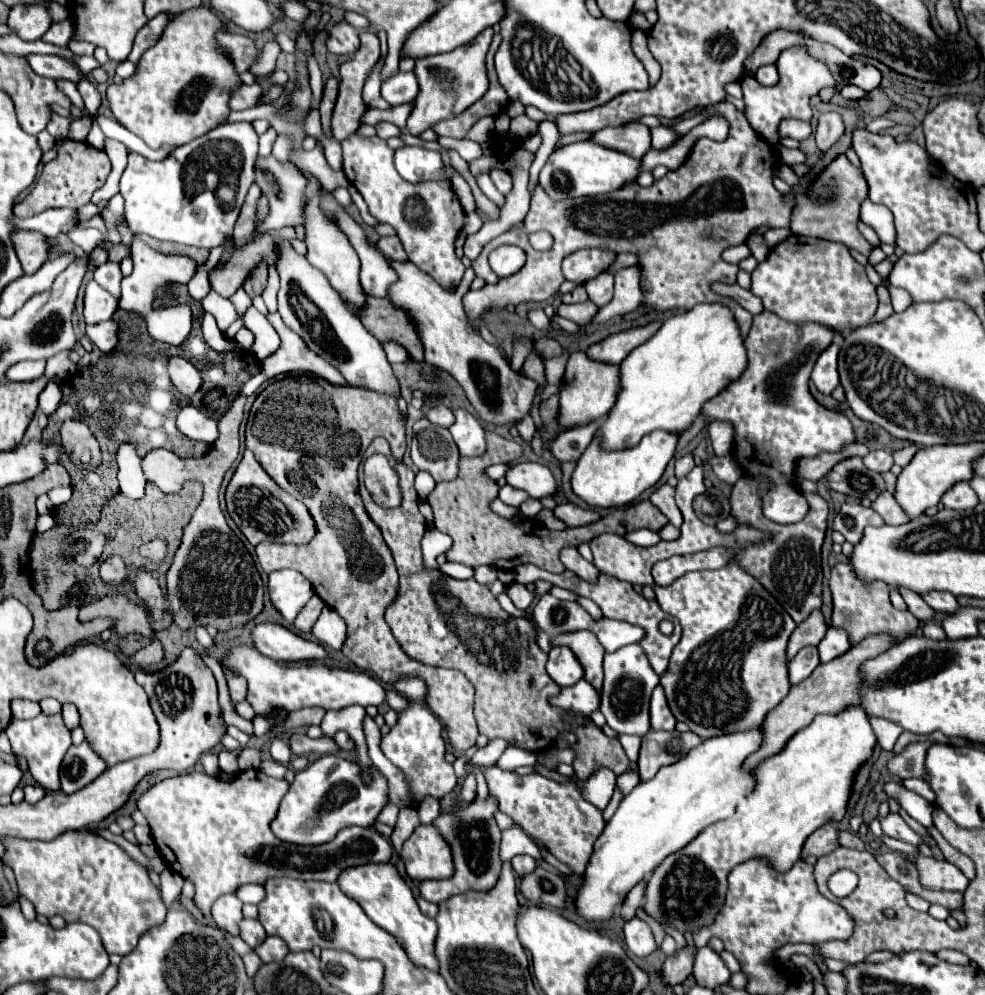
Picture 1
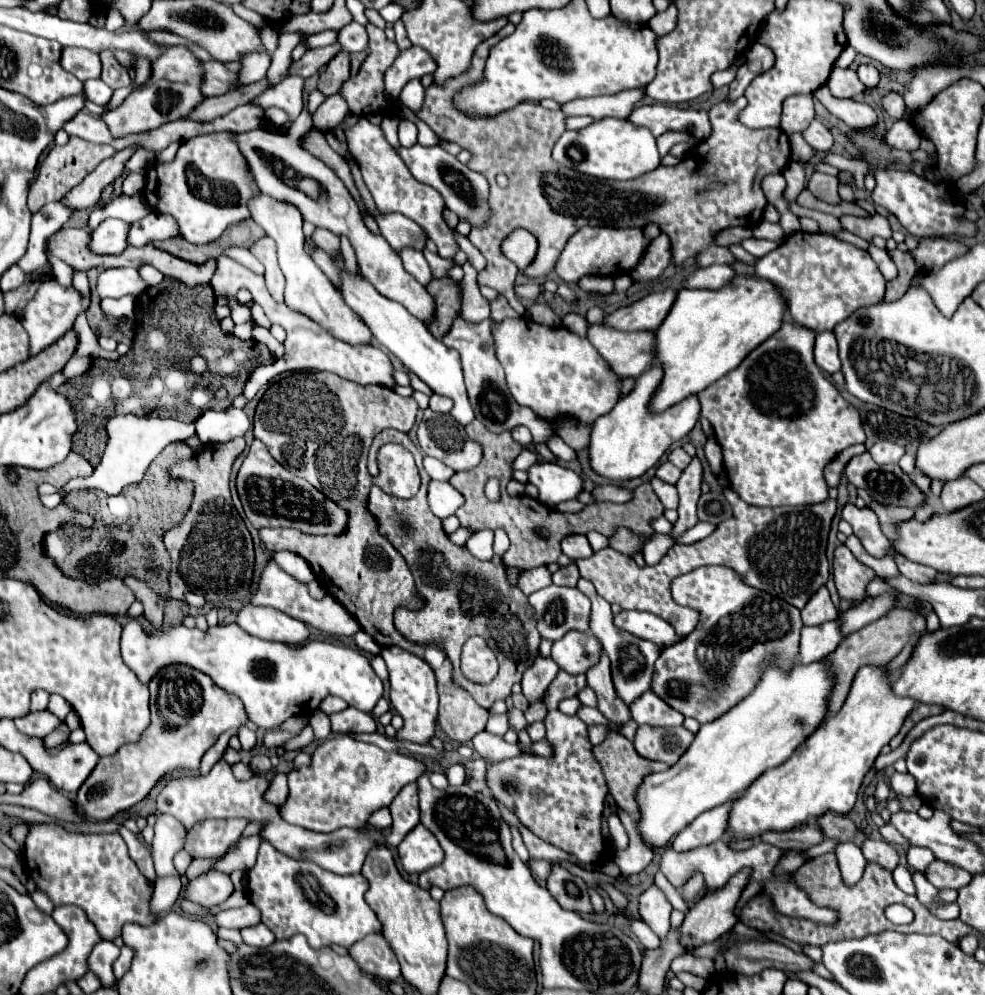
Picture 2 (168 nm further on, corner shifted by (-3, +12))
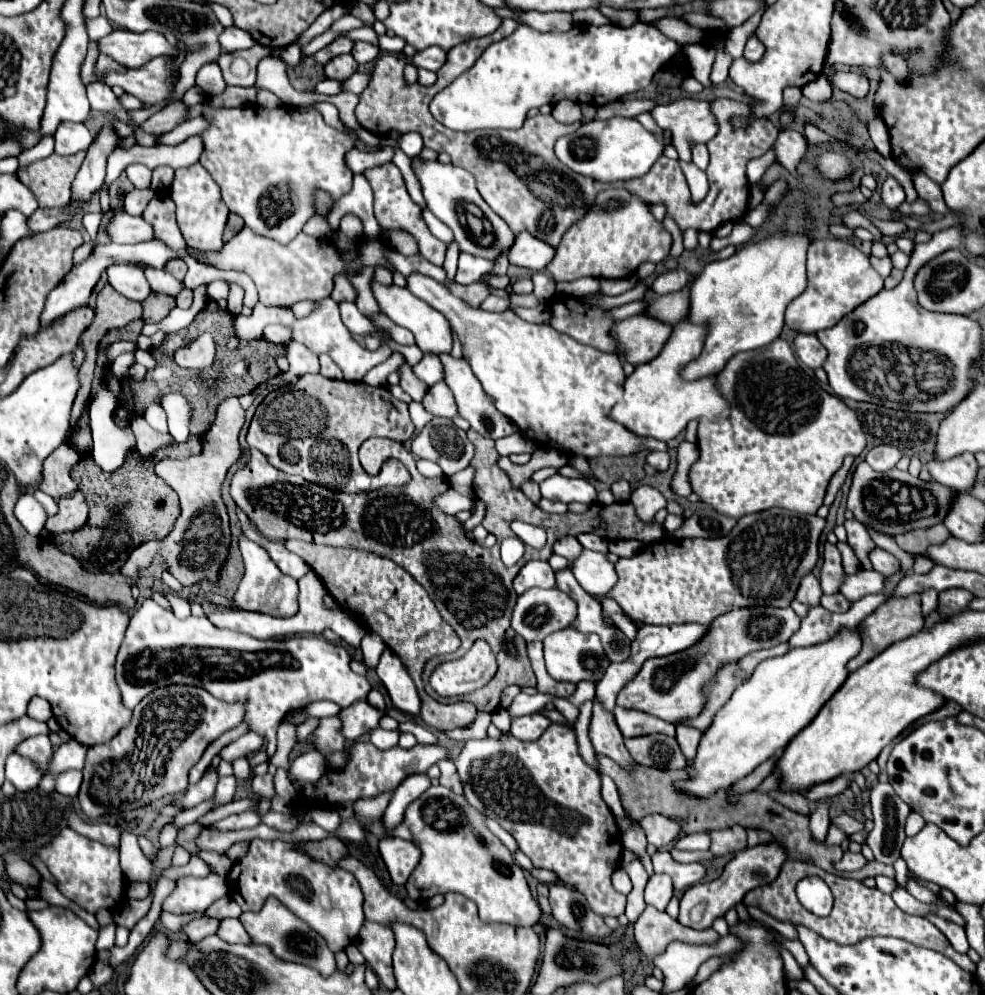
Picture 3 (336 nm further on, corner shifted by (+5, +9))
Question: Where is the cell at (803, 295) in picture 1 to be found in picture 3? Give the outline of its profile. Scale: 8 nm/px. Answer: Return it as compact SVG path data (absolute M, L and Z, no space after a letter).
M815 239L807 253L809 285L803 295L795 297L785 311L785 323L797 333L817 333L829 329L843 315L849 315L863 301L883 289L881 275L871 267L871 261L855 245L843 239Z

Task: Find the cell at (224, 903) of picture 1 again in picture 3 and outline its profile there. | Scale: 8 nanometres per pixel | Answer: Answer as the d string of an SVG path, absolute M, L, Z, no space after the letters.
M207 875L203 879L183 877L177 881L177 889L163 901L163 911L185 915L205 911L211 903L229 893L227 879L219 875Z

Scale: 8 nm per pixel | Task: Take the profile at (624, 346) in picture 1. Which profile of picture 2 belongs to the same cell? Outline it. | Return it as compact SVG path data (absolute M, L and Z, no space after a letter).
M665 290L665 292L655 292L645 296L643 300L619 308L617 312L609 314L605 318L605 326L621 330L621 332L639 332L639 330L657 330L659 324L665 320L665 316L669 314L671 306L675 300L675 292L673 290Z

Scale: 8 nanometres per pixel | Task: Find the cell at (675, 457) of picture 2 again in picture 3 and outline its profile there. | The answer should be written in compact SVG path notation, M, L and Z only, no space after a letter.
M653 451L653 453L647 455L647 463L651 467L655 467L657 471L665 471L669 467L669 455L661 453L661 451Z

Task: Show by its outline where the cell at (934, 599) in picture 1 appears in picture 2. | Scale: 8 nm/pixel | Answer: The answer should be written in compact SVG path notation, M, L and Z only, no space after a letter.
M895 554L895 562L897 562L899 572L903 576L907 576L909 580L919 582L919 584L931 584L939 576L939 572L935 568L929 568L929 566L923 566L923 564L915 564L915 562L907 560L907 558L903 558L901 554Z

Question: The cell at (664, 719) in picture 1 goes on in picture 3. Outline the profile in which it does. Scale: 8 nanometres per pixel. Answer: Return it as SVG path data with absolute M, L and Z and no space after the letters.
M615 707L613 715L623 737L641 737L651 733L665 733L675 737L675 725L653 715L643 715L641 711L625 711L621 707Z

